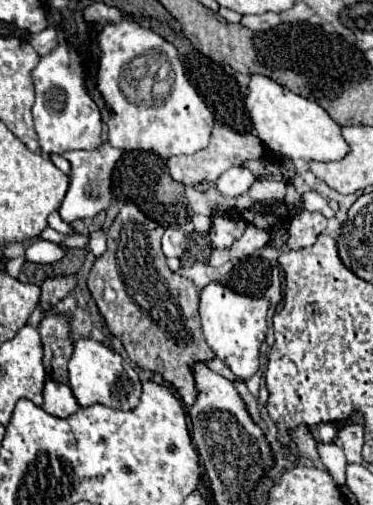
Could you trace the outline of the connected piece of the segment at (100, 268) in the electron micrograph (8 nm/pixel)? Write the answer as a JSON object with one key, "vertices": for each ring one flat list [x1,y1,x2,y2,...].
{"vertices":[[125,205,107,231,107,251,93,263,87,277,87,287,99,305,99,313,107,323,107,329,113,337,121,339,129,359,143,369,157,371,167,383,171,383,185,407,193,407,197,399,195,375,191,375,191,363,209,363,215,353,209,349,199,321,199,291,191,279,173,273,165,265,165,255,161,251,163,227,147,219,135,205]]}

